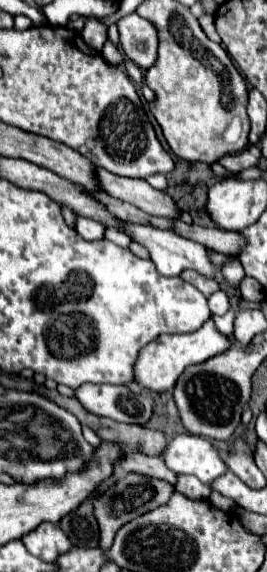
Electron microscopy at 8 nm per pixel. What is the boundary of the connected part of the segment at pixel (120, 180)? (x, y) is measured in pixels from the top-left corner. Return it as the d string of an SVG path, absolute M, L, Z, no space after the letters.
M95 166L95 176L99 182L99 190L129 202L137 208L141 208L147 214L153 216L167 216L167 218L177 218L177 206L175 202L165 194L159 192L155 188L151 188L145 180L133 180L133 178L123 178L123 176L115 176L99 166Z

